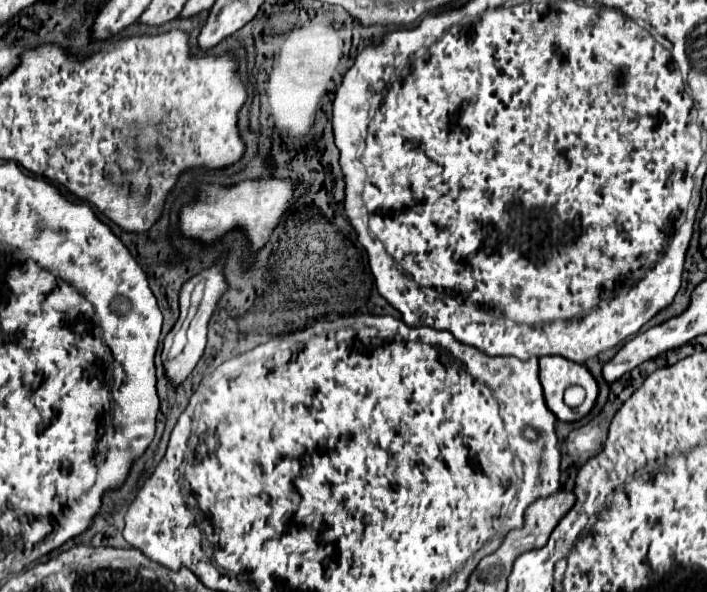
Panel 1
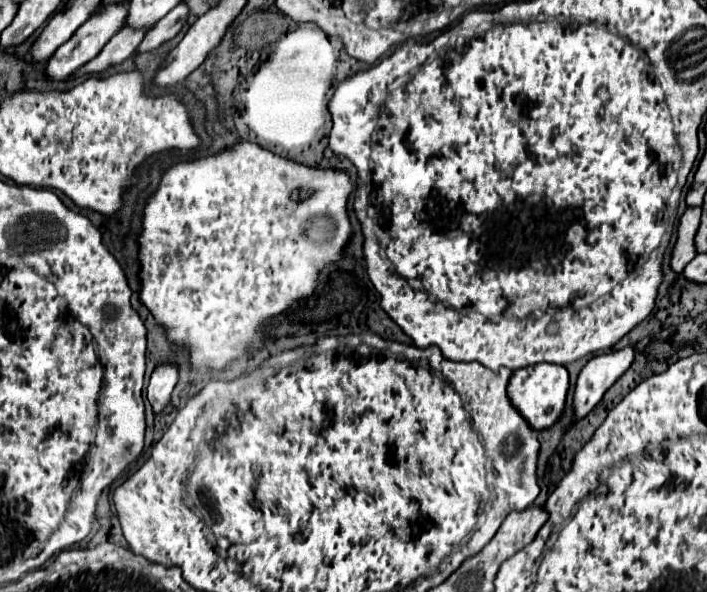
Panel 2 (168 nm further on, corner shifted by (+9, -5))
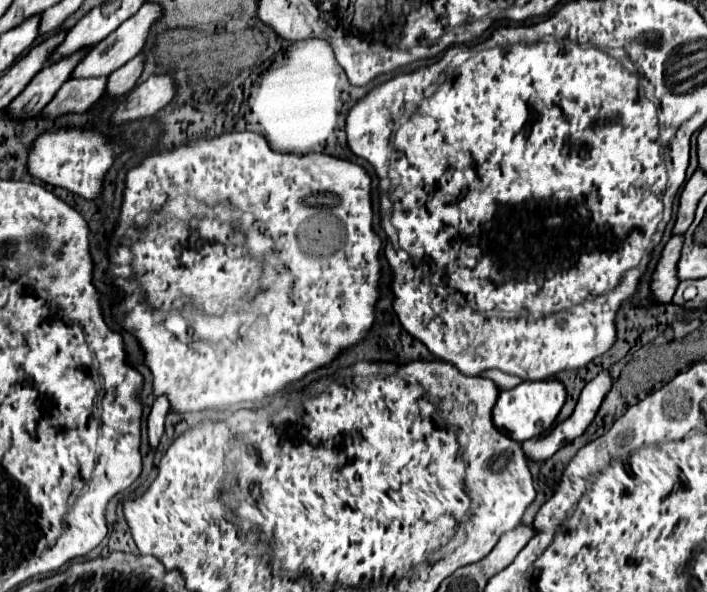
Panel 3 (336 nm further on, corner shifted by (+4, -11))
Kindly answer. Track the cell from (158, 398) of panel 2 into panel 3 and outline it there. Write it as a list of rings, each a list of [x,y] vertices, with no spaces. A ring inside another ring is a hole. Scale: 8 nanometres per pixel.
[[[157,396],[155,402],[153,402],[153,408],[151,408],[151,414],[147,418],[147,428],[149,428],[149,444],[151,448],[157,448],[159,444],[159,438],[163,434],[163,424],[165,424],[165,418],[167,418],[167,412],[169,412],[169,400],[167,396]]]

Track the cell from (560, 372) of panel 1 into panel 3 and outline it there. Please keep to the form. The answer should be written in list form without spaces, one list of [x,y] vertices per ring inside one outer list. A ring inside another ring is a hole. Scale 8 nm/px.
[[[543,380],[543,382],[521,382],[511,390],[503,390],[495,404],[495,424],[503,428],[513,440],[525,442],[549,430],[563,408],[567,398],[565,384],[559,380]]]

